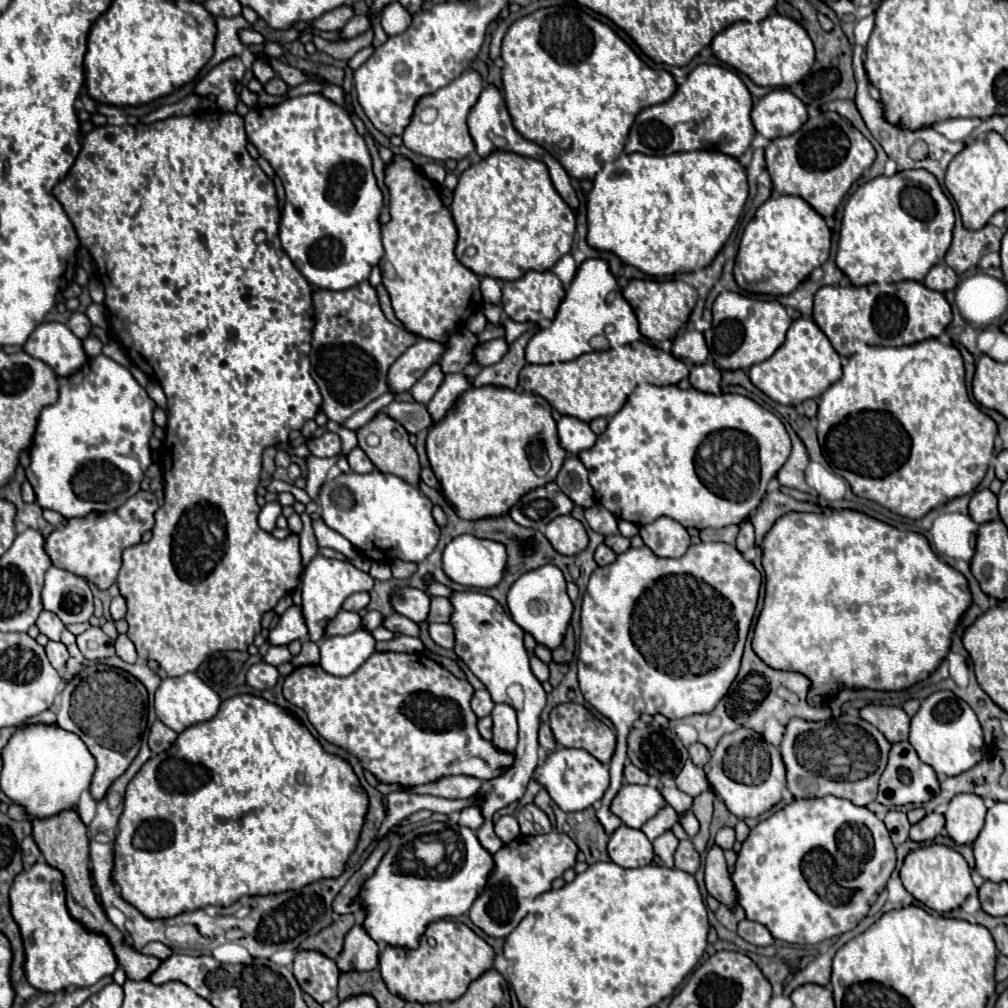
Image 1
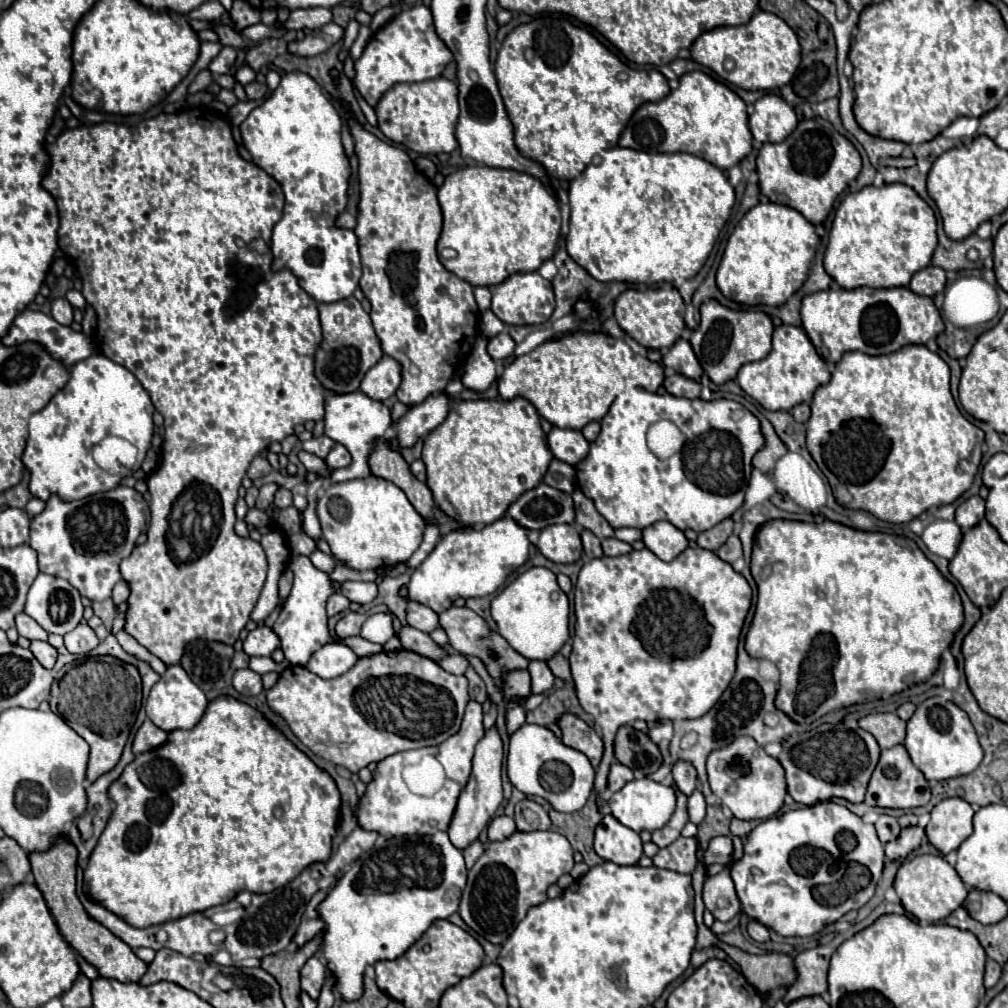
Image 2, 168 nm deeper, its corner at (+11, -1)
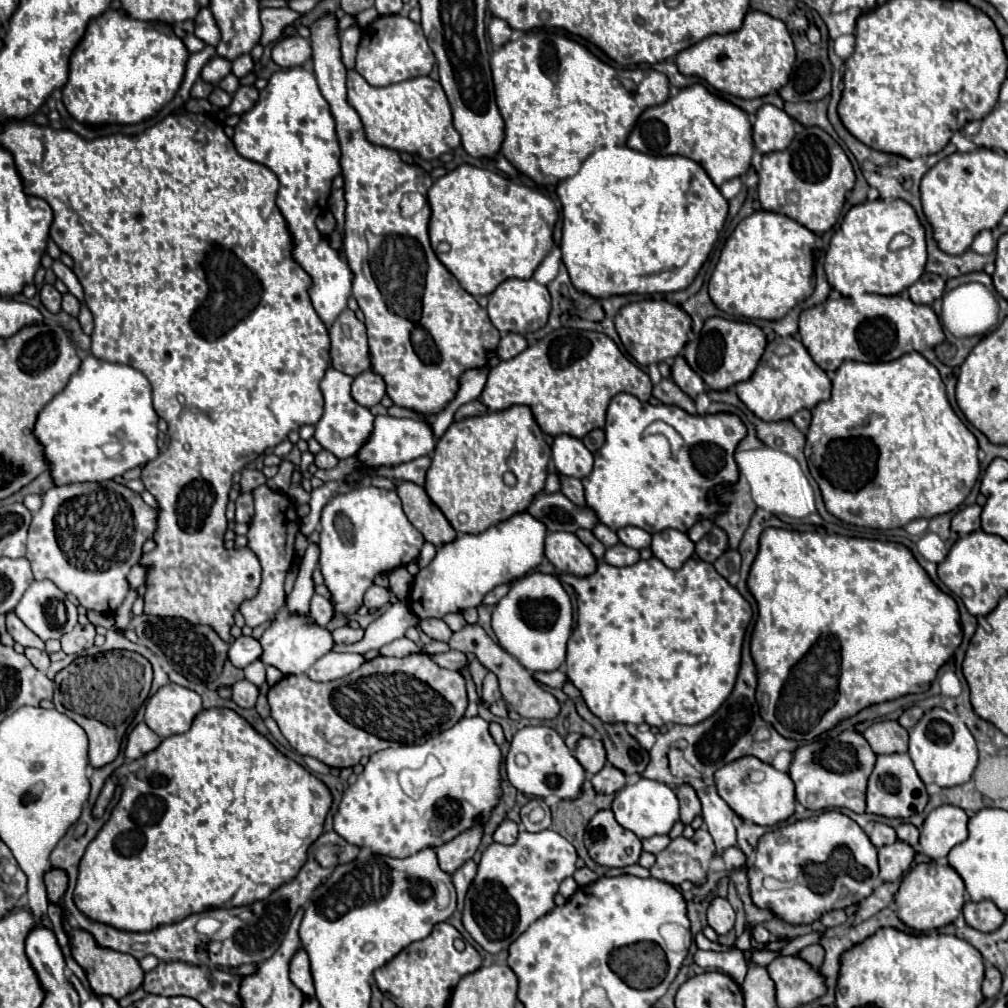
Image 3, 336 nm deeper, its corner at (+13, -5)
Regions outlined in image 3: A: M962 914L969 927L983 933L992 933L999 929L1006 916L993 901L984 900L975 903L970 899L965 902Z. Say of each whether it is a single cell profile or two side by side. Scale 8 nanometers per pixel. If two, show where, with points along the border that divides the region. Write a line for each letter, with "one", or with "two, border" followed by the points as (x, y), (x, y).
A: one

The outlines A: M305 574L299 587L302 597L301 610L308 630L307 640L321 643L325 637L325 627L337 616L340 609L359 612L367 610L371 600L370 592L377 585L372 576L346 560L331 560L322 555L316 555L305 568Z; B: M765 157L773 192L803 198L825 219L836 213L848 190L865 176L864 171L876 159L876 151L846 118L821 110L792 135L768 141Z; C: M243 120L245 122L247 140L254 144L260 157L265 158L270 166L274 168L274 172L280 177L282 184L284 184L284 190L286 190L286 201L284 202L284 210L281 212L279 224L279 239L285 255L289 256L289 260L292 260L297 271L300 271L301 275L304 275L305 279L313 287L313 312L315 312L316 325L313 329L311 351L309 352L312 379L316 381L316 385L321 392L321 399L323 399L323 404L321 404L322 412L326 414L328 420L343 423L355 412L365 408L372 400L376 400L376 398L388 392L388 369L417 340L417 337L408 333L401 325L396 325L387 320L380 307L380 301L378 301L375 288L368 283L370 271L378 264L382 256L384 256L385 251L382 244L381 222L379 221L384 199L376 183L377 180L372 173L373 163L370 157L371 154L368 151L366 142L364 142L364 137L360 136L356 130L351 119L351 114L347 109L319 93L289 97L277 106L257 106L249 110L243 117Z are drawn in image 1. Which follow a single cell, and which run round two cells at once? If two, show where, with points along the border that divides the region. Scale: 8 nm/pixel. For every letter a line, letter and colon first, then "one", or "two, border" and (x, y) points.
A: two, border (369, 592), (357, 591), (352, 593), (342, 603), (342, 608)
B: one
C: two, border (367, 281), (361, 281), (342, 290), (313, 289)

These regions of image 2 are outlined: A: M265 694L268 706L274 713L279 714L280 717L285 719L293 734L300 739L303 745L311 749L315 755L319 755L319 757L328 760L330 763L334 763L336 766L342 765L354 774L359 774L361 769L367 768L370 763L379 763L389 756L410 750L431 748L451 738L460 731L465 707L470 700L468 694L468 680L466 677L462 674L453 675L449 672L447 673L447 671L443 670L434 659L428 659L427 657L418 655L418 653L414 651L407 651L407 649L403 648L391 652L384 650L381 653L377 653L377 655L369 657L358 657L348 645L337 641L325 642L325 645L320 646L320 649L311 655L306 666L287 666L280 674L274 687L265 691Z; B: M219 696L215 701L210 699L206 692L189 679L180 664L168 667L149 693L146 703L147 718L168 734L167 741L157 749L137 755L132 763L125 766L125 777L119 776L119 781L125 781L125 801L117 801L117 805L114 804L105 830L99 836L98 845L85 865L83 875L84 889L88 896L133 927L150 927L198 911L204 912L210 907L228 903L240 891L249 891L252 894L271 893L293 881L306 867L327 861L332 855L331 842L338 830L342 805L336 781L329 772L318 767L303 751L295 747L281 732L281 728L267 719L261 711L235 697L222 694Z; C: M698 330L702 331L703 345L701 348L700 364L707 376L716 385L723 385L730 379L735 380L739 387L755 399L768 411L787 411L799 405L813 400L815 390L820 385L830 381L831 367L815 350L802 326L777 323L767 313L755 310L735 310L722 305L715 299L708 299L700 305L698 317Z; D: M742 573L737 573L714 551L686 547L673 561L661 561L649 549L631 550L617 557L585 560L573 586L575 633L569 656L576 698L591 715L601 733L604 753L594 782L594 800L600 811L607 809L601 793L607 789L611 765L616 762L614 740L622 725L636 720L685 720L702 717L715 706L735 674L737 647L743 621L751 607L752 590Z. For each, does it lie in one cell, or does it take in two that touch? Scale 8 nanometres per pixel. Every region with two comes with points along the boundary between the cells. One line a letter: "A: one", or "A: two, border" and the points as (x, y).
A: two, border (360, 658), (344, 673), (332, 678), (322, 678), (308, 668), (305, 668)
B: two, border (209, 698), (204, 713), (191, 728), (177, 728), (167, 733)
C: two, border (775, 324), (771, 335), (770, 351), (763, 358), (747, 362), (736, 373), (734, 379)
D: one

